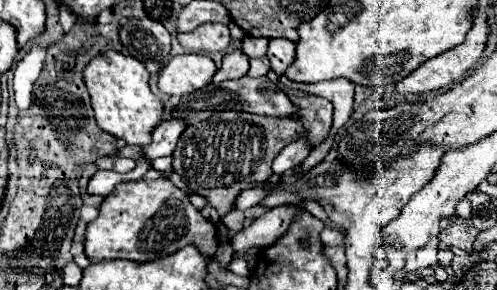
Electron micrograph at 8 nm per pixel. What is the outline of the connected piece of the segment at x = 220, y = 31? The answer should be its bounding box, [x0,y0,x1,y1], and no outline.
[178,25,230,53]

